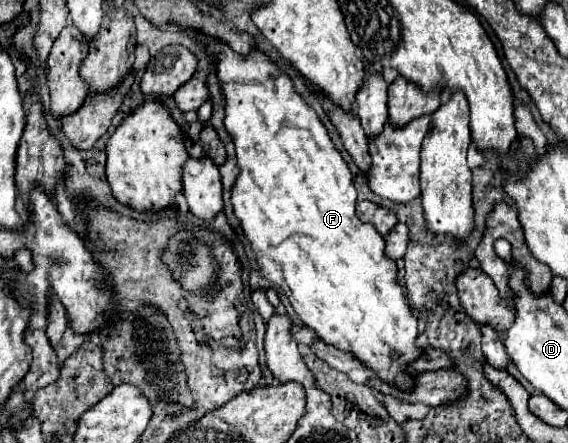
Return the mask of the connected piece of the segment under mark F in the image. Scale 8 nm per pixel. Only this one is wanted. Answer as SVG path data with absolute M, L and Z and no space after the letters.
M207 38L205 46L217 46L221 52L217 54L217 60L215 60L215 68L217 68L217 76L223 84L223 94L227 98L227 106L225 106L225 128L227 132L233 136L233 142L235 142L235 150L237 150L237 164L239 164L239 176L237 176L237 182L233 186L233 192L231 192L231 202L233 202L233 208L235 208L235 216L239 218L243 230L245 230L245 236L249 238L251 246L253 246L253 252L257 256L257 262L261 266L261 272L263 276L277 288L281 288L285 292L285 296L289 298L289 302L293 304L295 312L299 314L301 322L305 326L309 326L317 338L321 338L323 342L343 350L343 352L351 352L361 364L365 364L367 368L371 368L379 380L391 384L391 386L397 386L399 390L409 390L413 386L413 374L409 372L409 364L417 358L423 356L425 348L421 348L417 344L417 336L419 336L419 328L417 328L417 316L413 316L407 300L405 300L405 294L403 294L403 288L401 284L397 282L397 264L385 256L385 240L381 234L377 234L375 226L373 224L365 224L357 218L355 214L355 204L357 204L357 192L353 188L353 182L351 182L351 172L347 168L347 164L343 162L341 154L337 152L337 148L333 146L325 126L321 124L321 120L317 118L315 110L309 108L303 98L295 92L293 88L293 82L291 78L275 64L271 62L261 50L251 50L249 58L241 58L239 54L233 54L223 42L217 42L217 40L211 40Z

